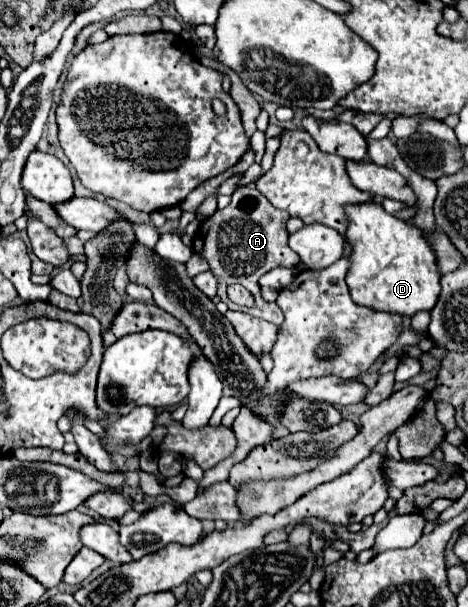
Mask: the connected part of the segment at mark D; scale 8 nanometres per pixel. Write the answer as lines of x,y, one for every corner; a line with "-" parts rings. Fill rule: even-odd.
379,202
347,208
347,216
351,226
345,240
353,246
347,286
353,302
377,312
391,312
407,318
421,310
433,310
441,284
435,254
423,240
423,232
419,232
417,226
387,214

